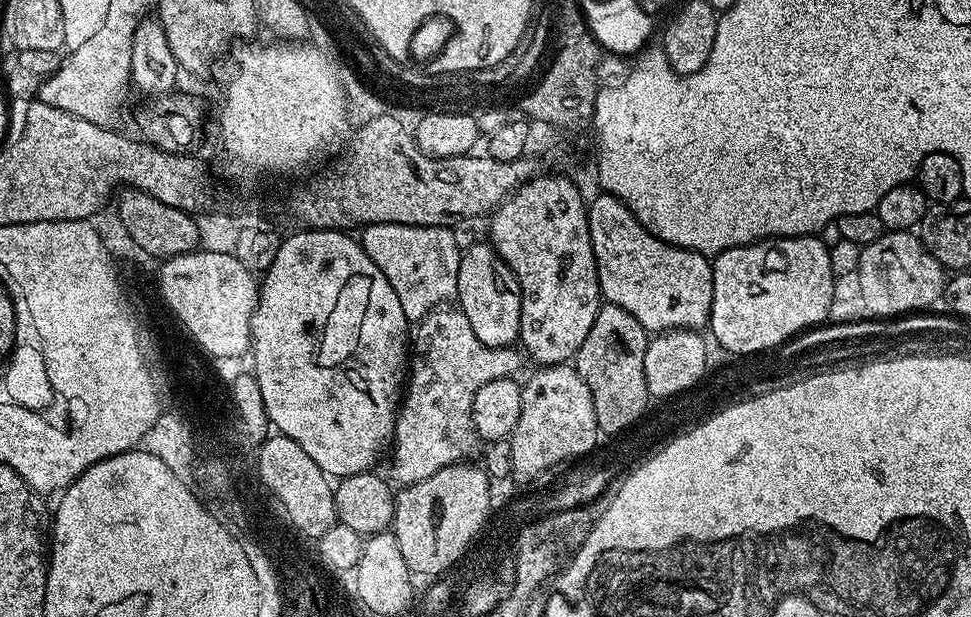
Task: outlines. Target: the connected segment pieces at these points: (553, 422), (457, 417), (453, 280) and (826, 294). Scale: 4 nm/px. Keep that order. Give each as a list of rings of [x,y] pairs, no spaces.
[[[571,363],[549,364],[535,369],[537,372],[523,381],[522,410],[516,429],[515,466],[520,476],[532,476],[544,465],[561,457],[572,459],[592,444],[597,428],[594,400],[590,398],[590,386],[582,382]]]
[[[456,306],[436,313],[424,324],[419,338],[414,341],[412,358],[416,362],[416,380],[412,380],[412,395],[408,408],[404,408],[400,440],[390,450],[391,479],[397,485],[422,482],[422,478],[430,478],[430,474],[438,474],[438,470],[468,457],[470,446],[478,440],[472,421],[476,391],[486,386],[486,382],[515,377],[521,356],[516,351],[515,347],[491,348],[478,342],[470,318]]]
[[[374,223],[363,229],[364,234],[360,241],[366,254],[375,260],[388,272],[390,282],[394,282],[395,290],[398,290],[402,304],[410,316],[420,316],[424,310],[428,310],[434,302],[447,296],[452,300],[456,296],[458,286],[458,266],[463,256],[461,245],[455,231],[446,227],[418,227],[400,223]]]
[[[819,235],[811,236],[782,236],[779,238],[769,238],[766,240],[757,240],[754,244],[743,244],[737,248],[731,248],[720,253],[719,256],[712,260],[712,314],[710,317],[711,339],[721,344],[728,352],[741,352],[742,355],[748,356],[751,352],[764,352],[767,348],[776,348],[783,340],[796,338],[805,330],[814,329],[823,325],[829,318],[828,311],[832,308],[832,299],[836,296],[836,284],[838,277],[832,272],[830,266],[830,254],[828,253],[829,245],[820,241]]]

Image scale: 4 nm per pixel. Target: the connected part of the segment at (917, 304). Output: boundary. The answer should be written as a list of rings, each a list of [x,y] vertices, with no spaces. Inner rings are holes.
[[[885,231],[878,242],[863,245],[860,250],[860,265],[854,277],[860,283],[860,296],[876,318],[899,318],[903,312],[915,308],[928,308],[944,294],[946,269],[924,249],[915,231]]]

